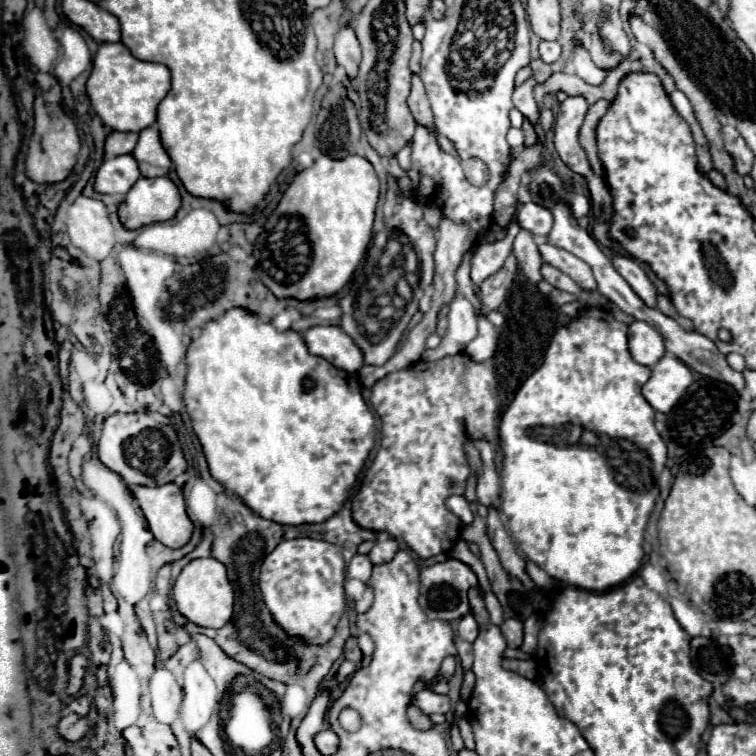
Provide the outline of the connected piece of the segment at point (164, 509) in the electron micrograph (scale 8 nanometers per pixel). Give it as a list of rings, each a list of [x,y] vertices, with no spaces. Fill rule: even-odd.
[[[174,483],[162,487],[132,487],[152,535],[166,547],[184,547],[192,535],[192,521],[186,513],[182,489]]]

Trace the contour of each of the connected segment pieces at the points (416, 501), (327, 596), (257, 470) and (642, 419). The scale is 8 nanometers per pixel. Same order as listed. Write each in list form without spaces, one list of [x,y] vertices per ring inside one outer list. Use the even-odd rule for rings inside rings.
[[[460,353],[456,355],[448,355],[436,363],[414,363],[412,367],[408,369],[402,369],[402,371],[394,371],[394,373],[388,373],[384,379],[380,379],[374,387],[372,387],[372,405],[374,409],[378,411],[380,419],[382,419],[382,445],[380,445],[380,451],[374,459],[374,463],[368,467],[366,475],[364,475],[364,481],[358,489],[358,493],[352,497],[352,519],[356,525],[360,525],[362,529],[368,529],[368,531],[386,531],[388,535],[392,535],[394,539],[398,541],[404,541],[404,545],[408,549],[412,549],[420,559],[428,559],[428,557],[434,557],[438,553],[446,553],[452,549],[454,541],[456,541],[456,535],[460,533],[462,529],[462,521],[458,517],[454,517],[454,513],[450,513],[446,509],[446,499],[450,495],[462,495],[464,493],[464,485],[466,485],[466,479],[470,475],[470,465],[466,461],[466,453],[464,453],[464,441],[466,441],[465,430],[475,430],[475,440],[485,439],[488,443],[494,443],[496,437],[498,437],[498,429],[494,427],[496,425],[496,417],[498,417],[498,405],[500,405],[500,397],[498,397],[498,391],[496,391],[496,377],[494,377],[494,369],[490,363],[476,363],[472,361],[472,357],[464,355],[460,357]],[[464,415],[475,415],[475,422],[468,420]],[[452,483],[458,483],[458,487],[452,487]]]
[[[320,539],[282,541],[260,565],[258,579],[262,599],[290,637],[302,639],[306,645],[326,645],[334,637],[334,629],[344,613],[344,559],[342,549]]]
[[[230,309],[224,313],[220,319],[206,323],[204,333],[194,339],[188,347],[186,353],[186,365],[188,365],[188,375],[186,375],[186,391],[184,391],[184,403],[186,411],[192,419],[192,429],[202,445],[210,475],[222,483],[228,491],[232,491],[246,507],[250,507],[256,515],[280,523],[280,525],[302,525],[302,523],[322,523],[330,519],[334,513],[342,509],[346,499],[350,497],[356,477],[364,467],[364,461],[374,447],[374,415],[364,403],[362,397],[362,385],[360,381],[340,369],[334,369],[328,361],[322,357],[314,357],[308,353],[308,347],[304,345],[304,339],[296,331],[284,331],[278,333],[270,323],[262,323],[256,315],[250,315],[242,309]]]
[[[588,309],[570,325],[560,327],[554,333],[546,349],[542,365],[522,383],[514,401],[502,415],[502,423],[500,423],[500,447],[504,451],[504,463],[502,463],[502,473],[500,473],[502,475],[502,505],[500,505],[502,515],[506,517],[512,537],[520,545],[520,549],[526,553],[526,557],[534,561],[538,567],[542,567],[550,577],[562,583],[568,583],[572,587],[602,593],[618,583],[624,583],[642,565],[644,529],[646,529],[648,515],[654,507],[654,499],[658,497],[658,487],[654,485],[654,479],[662,473],[666,465],[666,445],[654,427],[654,409],[648,405],[648,401],[640,393],[640,387],[644,385],[644,381],[648,381],[648,377],[650,377],[650,369],[632,361],[628,353],[628,325],[616,321],[604,309]]]

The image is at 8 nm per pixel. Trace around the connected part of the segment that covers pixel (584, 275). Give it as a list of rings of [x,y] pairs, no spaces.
[[[540,243],[538,251],[540,251],[540,255],[542,255],[542,259],[546,263],[550,263],[556,269],[564,271],[566,275],[570,275],[582,289],[588,289],[588,291],[596,289],[596,281],[592,277],[590,267],[582,259],[578,259],[576,255],[564,251],[564,249],[558,249],[558,247],[550,245],[550,243]]]

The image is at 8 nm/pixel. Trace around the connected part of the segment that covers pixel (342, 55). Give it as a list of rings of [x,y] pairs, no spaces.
[[[352,25],[340,27],[340,33],[336,35],[336,43],[334,43],[334,57],[336,57],[336,63],[344,67],[348,79],[354,85],[358,67],[360,67],[360,43],[356,41]]]

